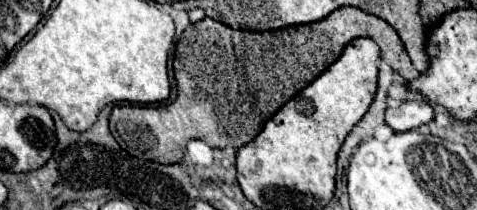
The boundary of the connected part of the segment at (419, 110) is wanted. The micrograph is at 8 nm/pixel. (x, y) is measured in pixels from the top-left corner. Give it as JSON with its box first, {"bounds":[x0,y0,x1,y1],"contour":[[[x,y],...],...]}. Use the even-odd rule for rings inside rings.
{"bounds":[385,101,433,133],"contour":[[[405,101],[385,111],[385,123],[397,133],[413,131],[429,121],[433,121],[433,109],[427,101]]]}

